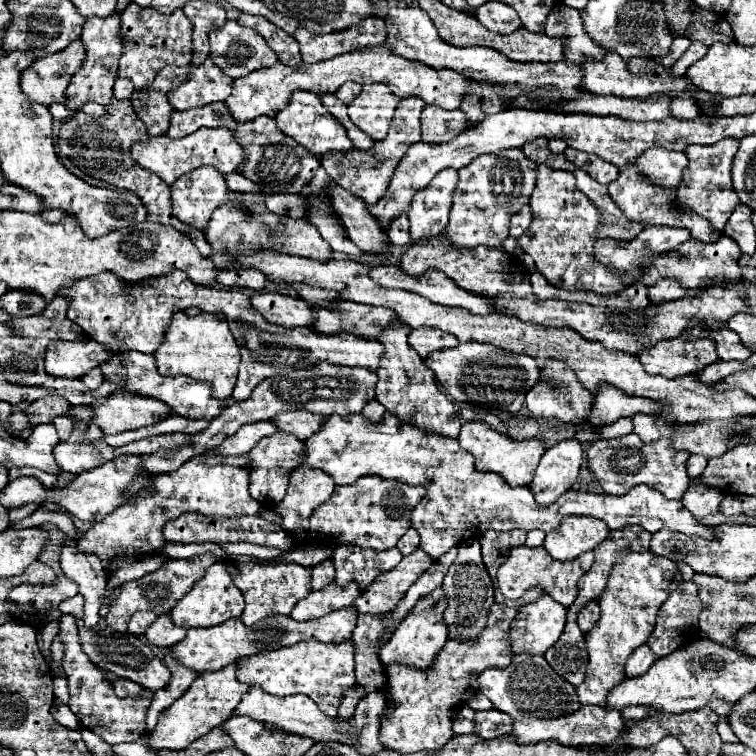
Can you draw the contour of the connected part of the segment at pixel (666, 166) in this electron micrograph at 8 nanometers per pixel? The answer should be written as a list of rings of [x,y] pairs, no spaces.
[[[654,148],[654,150],[646,150],[646,154],[642,154],[642,158],[638,158],[636,166],[652,182],[658,182],[658,186],[676,188],[682,180],[682,172],[686,168],[686,154]]]

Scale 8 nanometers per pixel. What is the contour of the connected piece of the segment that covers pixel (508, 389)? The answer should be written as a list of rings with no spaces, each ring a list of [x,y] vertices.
[[[466,342],[454,350],[438,350],[424,358],[424,364],[434,372],[438,384],[458,402],[468,402],[486,410],[504,410],[516,414],[522,410],[526,392],[536,384],[538,368],[534,358],[526,354],[510,354],[494,350],[480,342]]]

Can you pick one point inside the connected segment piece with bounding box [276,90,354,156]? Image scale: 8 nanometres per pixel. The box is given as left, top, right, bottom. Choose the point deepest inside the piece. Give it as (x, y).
(305, 119)

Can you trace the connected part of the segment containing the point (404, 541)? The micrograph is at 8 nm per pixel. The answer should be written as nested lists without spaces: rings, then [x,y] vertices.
[[[410,528],[402,538],[396,544],[396,548],[402,552],[404,556],[410,554],[420,546],[420,536],[416,530]]]

